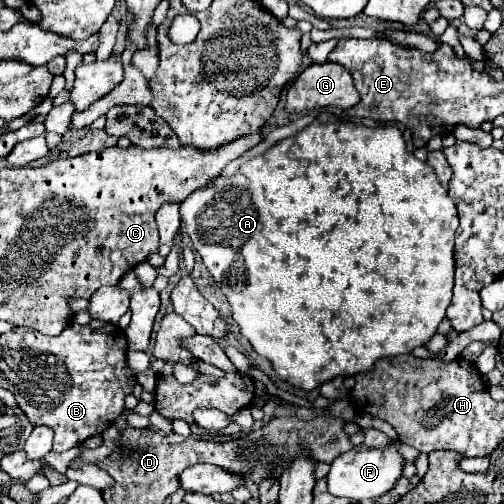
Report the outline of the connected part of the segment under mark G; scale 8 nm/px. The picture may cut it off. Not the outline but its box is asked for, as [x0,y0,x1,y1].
[286,62,360,112]

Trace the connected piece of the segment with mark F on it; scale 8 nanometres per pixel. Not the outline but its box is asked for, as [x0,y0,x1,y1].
[328,444,404,500]

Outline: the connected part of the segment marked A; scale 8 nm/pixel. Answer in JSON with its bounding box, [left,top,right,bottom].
[180,120,459,390]

